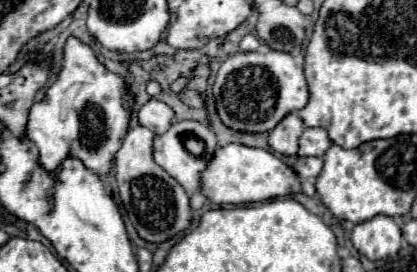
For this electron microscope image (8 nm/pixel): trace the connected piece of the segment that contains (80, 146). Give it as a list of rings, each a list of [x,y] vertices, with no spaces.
[[[69,38],[57,82],[47,90],[43,102],[31,106],[27,134],[37,144],[45,170],[53,172],[67,156],[77,156],[93,172],[107,174],[127,132],[131,106],[133,98],[127,94],[123,78],[107,72],[89,46]]]

